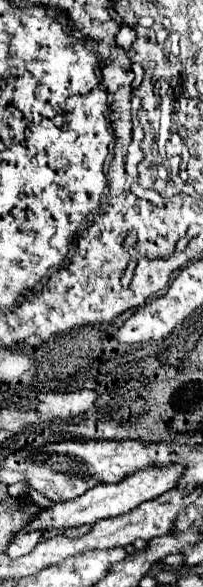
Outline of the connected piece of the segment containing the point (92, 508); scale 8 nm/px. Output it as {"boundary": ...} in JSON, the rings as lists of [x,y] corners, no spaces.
{"boundary":[[[169,465],[169,467],[149,467],[143,471],[137,471],[129,477],[125,477],[119,483],[107,483],[107,485],[97,485],[95,489],[89,489],[85,495],[73,499],[73,501],[65,501],[65,503],[55,503],[49,509],[41,509],[33,521],[23,527],[19,533],[31,533],[31,531],[45,531],[45,529],[63,529],[63,527],[79,527],[79,525],[93,525],[99,519],[107,519],[107,517],[117,517],[123,515],[131,509],[135,509],[137,505],[141,505],[143,501],[151,501],[163,493],[167,493],[167,489],[173,489],[177,479],[181,477],[181,467],[179,465]]]}

